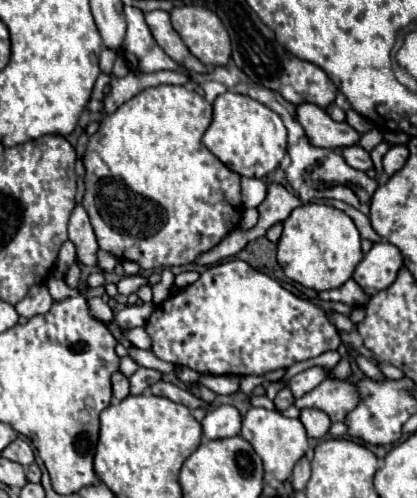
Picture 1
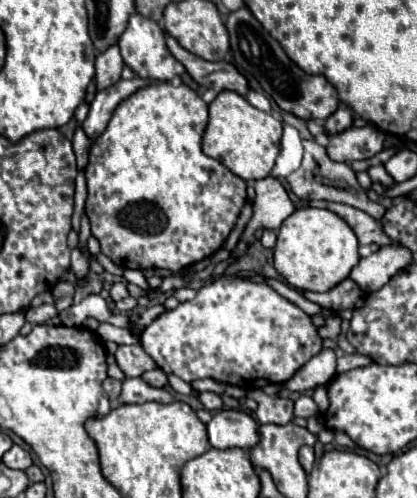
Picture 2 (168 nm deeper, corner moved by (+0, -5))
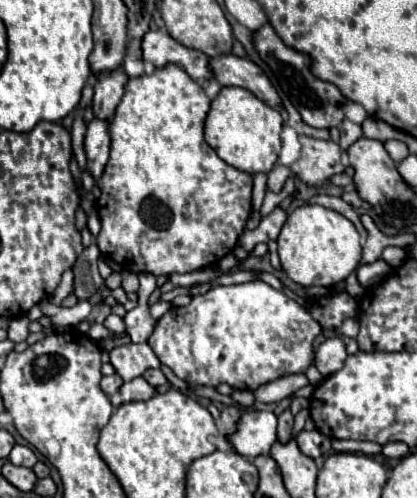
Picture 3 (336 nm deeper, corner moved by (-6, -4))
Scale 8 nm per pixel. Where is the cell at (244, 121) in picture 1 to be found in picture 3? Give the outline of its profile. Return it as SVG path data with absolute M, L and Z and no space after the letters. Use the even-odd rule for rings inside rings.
M224 86L210 104L204 136L206 142L216 150L216 154L224 162L248 174L258 174L258 172L270 172L276 164L282 146L280 130L282 130L280 112L276 112L274 108L270 108L266 102L262 102L244 88Z

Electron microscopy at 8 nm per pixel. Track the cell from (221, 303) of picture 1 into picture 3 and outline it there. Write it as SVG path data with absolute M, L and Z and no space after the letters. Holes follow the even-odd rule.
M254 280L234 286L216 286L210 288L206 294L194 296L192 302L184 308L170 308L158 320L148 344L158 360L186 382L204 386L218 386L220 382L226 382L232 388L252 392L258 386L280 376L306 372L314 358L312 342L318 334L320 324L310 316L306 306L288 298L280 290L274 290L266 282Z

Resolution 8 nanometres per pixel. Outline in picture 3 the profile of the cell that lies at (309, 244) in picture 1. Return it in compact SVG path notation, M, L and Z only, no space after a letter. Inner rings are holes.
M304 204L290 212L276 242L284 272L290 280L304 288L334 286L336 282L348 278L362 258L360 236L354 224L350 224L350 220L346 220L342 214L318 204Z

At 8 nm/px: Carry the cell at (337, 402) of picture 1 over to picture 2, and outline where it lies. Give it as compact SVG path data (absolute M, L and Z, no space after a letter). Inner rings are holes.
M300 395L300 397L296 399L296 403L294 403L294 415L296 415L296 417L304 417L304 419L314 417L314 415L318 415L318 405L314 403L312 397Z

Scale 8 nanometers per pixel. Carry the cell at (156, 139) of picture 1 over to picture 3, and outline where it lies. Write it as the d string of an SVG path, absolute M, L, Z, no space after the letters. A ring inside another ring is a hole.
M168 64L164 68L156 68L152 74L142 74L138 78L130 78L124 86L124 96L116 108L116 114L112 118L112 122L108 124L108 134L110 134L110 160L104 168L102 178L98 180L98 186L102 190L102 196L98 198L98 214L100 214L100 222L102 222L102 230L96 236L96 246L100 248L100 252L108 258L112 258L114 262L118 262L124 270L130 272L150 272L154 276L162 276L162 274L184 274L184 272L194 272L200 268L208 268L218 264L226 254L230 254L240 238L240 234L244 232L246 220L252 212L252 176L236 170L234 166L226 164L222 158L218 158L218 154L206 144L204 140L204 120L206 114L210 110L210 98L206 96L206 92L176 64Z

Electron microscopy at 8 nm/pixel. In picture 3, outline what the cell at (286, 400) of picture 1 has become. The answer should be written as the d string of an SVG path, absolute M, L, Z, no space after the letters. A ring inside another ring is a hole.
M284 410L278 416L278 442L280 444L286 444L292 440L292 422L294 422L294 416L290 410Z

